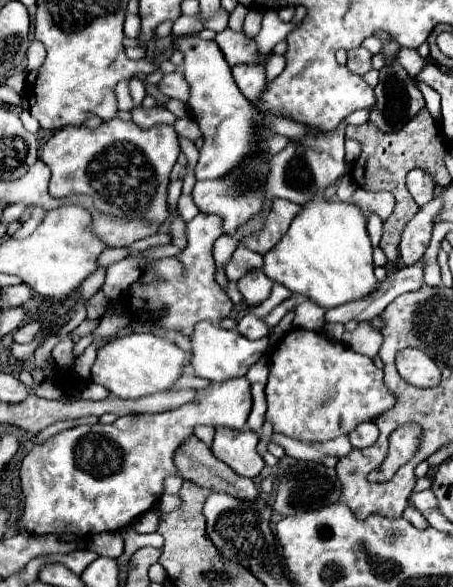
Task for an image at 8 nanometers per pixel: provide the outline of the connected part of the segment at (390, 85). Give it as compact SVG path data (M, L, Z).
M377 32L375 36L379 40L383 40L383 44L385 44L381 54L385 56L387 64L379 70L379 84L375 86L377 102L375 102L375 108L371 110L369 122L373 122L383 132L393 132L393 130L401 130L401 126L405 126L405 122L409 122L409 118L413 118L413 114L417 114L417 110L421 110L425 106L425 100L423 100L421 92L417 90L417 86L413 84L413 80L407 76L405 68L395 62L401 46L387 32Z

